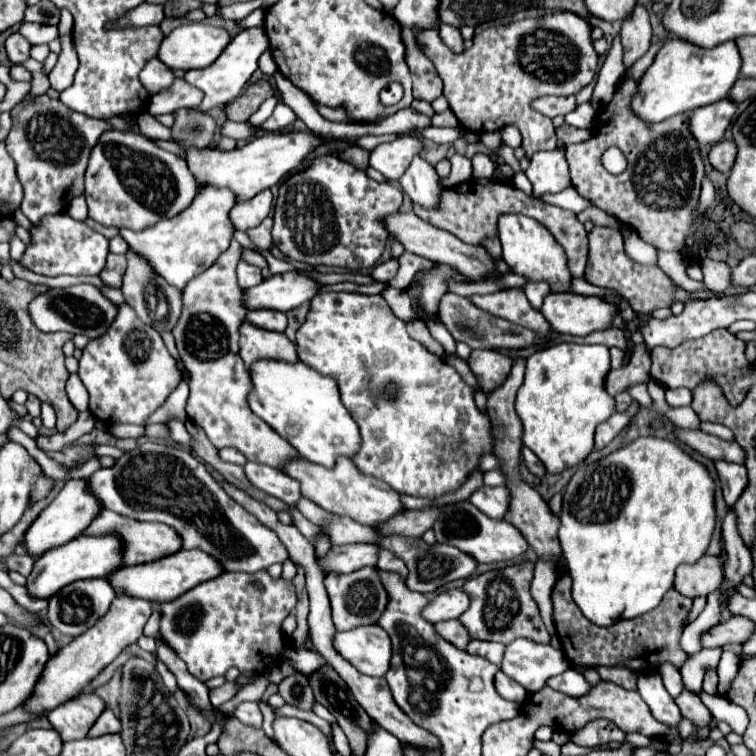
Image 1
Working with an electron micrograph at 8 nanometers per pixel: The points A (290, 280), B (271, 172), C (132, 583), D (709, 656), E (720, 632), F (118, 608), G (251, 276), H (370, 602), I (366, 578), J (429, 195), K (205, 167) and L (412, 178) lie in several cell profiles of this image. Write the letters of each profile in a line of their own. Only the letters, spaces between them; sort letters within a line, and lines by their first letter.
A
B K
C
D
E
F
G
H I
J L

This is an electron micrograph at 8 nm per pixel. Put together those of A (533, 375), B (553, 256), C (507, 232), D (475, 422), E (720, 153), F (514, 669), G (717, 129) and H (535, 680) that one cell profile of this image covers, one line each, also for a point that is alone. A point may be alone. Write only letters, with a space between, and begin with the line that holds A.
A
B C
D
E
F H
G

